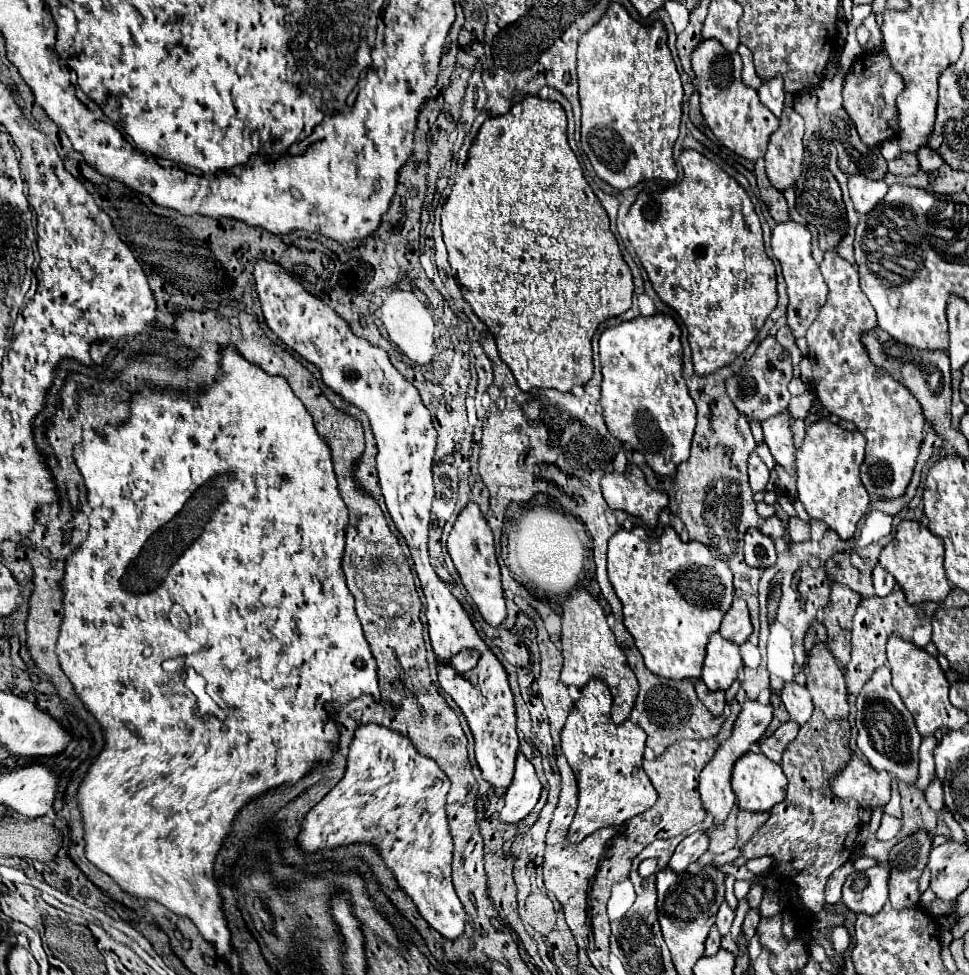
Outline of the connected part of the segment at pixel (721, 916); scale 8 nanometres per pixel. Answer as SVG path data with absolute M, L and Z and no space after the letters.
M723 903L721 909L719 909L719 913L717 913L717 919L715 919L715 925L717 925L721 937L725 937L729 933L729 927L733 923L733 917L735 917L735 911L727 903Z

